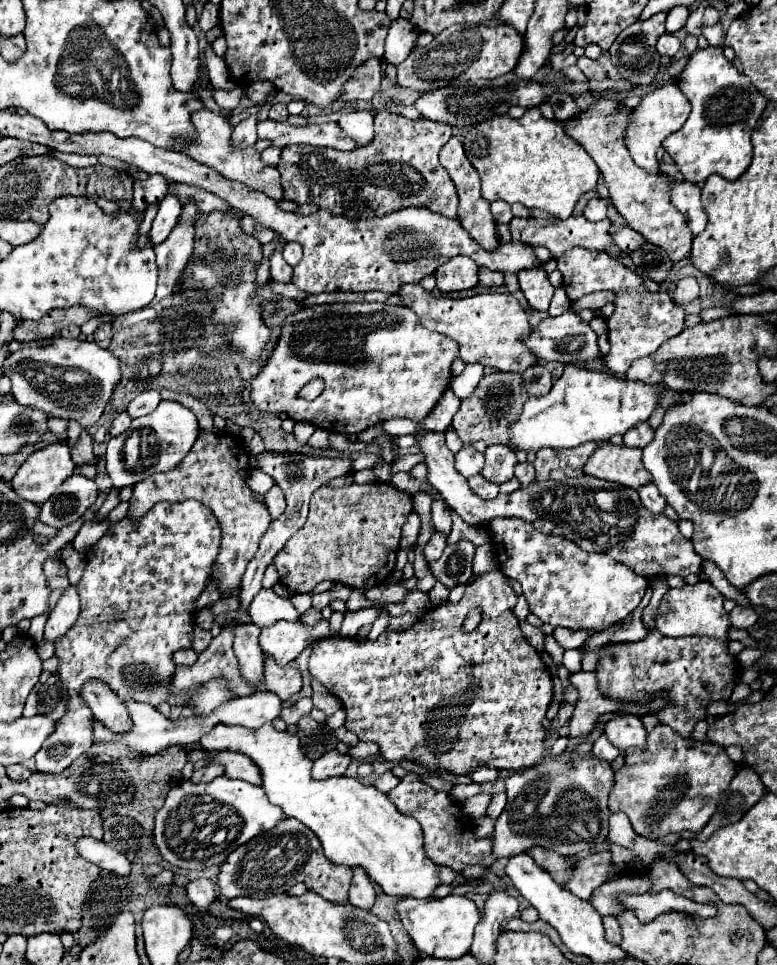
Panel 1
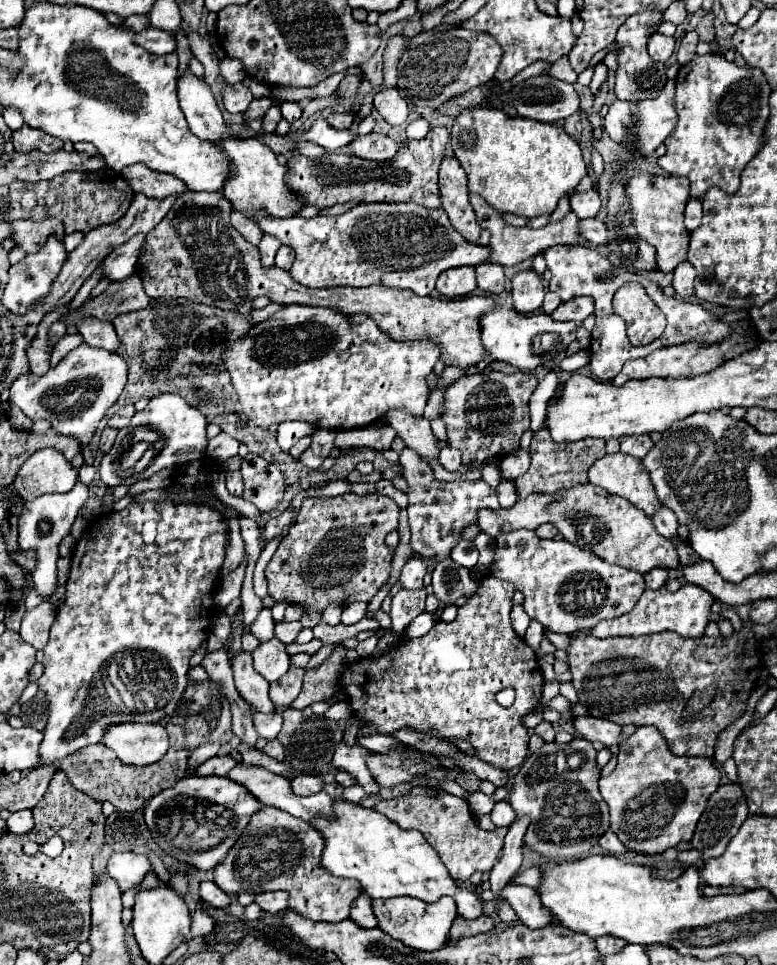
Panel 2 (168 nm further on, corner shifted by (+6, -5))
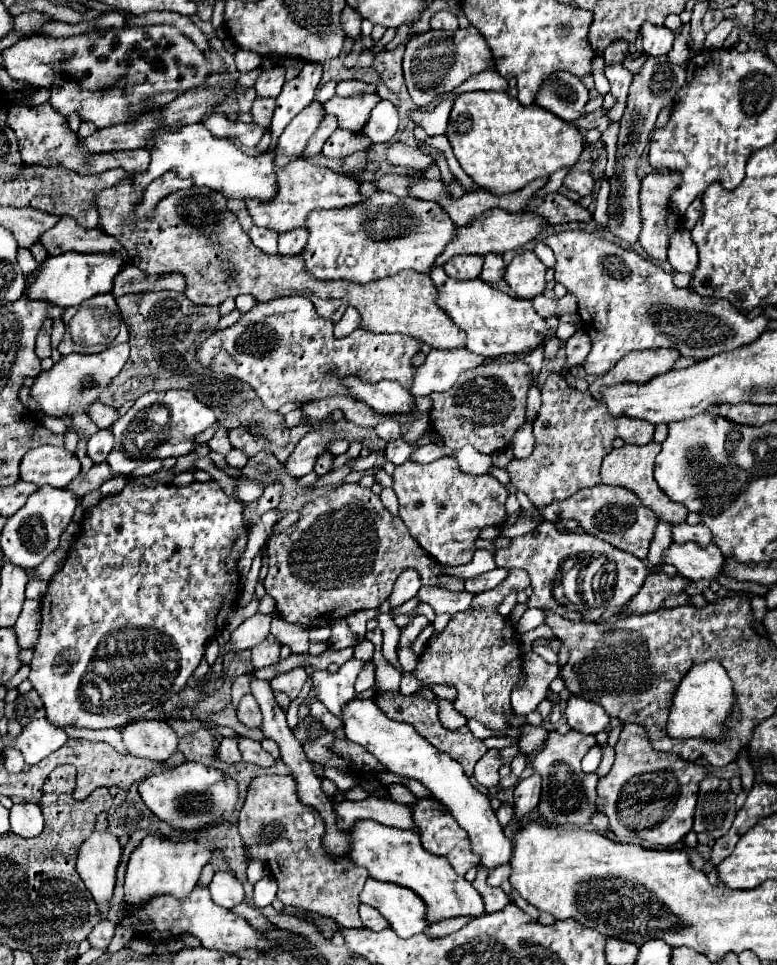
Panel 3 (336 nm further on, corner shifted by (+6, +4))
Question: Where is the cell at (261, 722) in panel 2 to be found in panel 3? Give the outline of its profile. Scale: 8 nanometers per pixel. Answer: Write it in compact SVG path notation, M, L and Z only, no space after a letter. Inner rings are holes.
M248 693L240 699L240 705L236 709L236 715L238 715L238 721L246 727L260 727L262 723L262 715L260 715L260 707L256 703L256 699Z

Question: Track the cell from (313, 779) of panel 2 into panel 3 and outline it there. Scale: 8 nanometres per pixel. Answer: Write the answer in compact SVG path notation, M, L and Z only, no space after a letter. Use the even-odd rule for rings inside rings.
M258 775L252 779L238 821L246 857L268 861L270 873L278 881L278 899L284 905L332 917L342 927L362 927L358 895L368 879L368 871L354 867L350 859L330 859L320 843L324 835L322 819L316 813L308 817L308 807L294 803L294 797L296 783L290 775Z

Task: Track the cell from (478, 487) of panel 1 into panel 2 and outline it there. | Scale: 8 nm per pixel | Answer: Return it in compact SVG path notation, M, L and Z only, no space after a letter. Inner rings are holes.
M404 448L400 452L400 466L402 466L402 476L408 482L408 512L410 512L410 532L412 540L410 546L416 554L422 558L432 558L438 556L438 560L446 558L454 544L460 540L460 532L464 526L476 522L476 512L480 508L500 508L496 490L488 486L484 480L474 480L474 482L438 482L434 478L432 468L418 458L416 452L410 448Z

